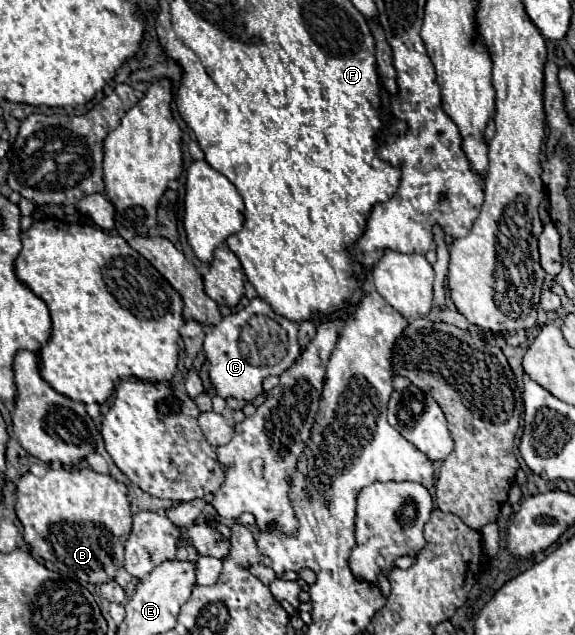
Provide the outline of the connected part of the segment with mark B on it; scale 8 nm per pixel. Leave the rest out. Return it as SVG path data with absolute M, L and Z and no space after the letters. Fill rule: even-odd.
M50 468L42 478L24 474L16 496L16 516L24 524L24 540L36 556L84 584L114 580L118 568L124 566L124 544L132 530L130 502L122 482L88 468Z

